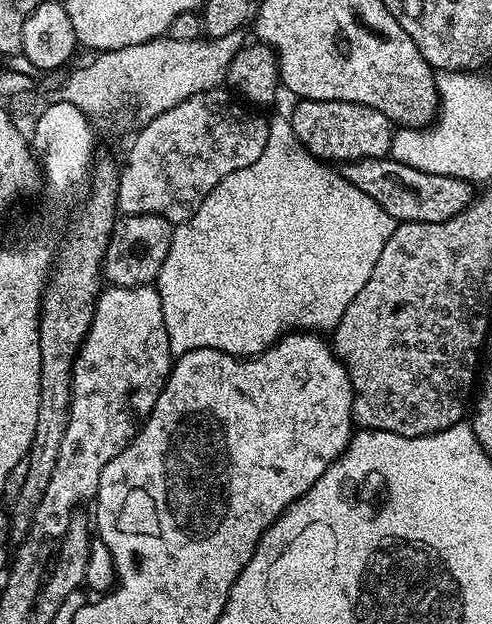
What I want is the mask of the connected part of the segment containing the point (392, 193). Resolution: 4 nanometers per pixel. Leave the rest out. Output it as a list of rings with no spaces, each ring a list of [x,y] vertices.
[[[392,156],[348,162],[340,174],[343,179],[347,179],[347,183],[371,195],[371,199],[375,199],[375,203],[379,203],[379,207],[383,207],[383,211],[387,211],[387,215],[391,215],[397,223],[443,223],[443,219],[459,215],[459,211],[466,209],[475,196],[474,182],[458,177],[431,175],[427,171],[407,167],[407,163],[394,161]]]

